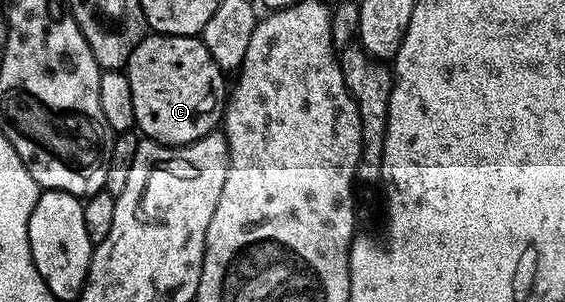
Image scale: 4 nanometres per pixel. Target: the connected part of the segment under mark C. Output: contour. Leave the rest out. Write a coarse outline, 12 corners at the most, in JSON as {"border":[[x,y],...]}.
{"border":[[151,32],[124,72],[143,138],[219,128],[228,77],[201,36]]}

